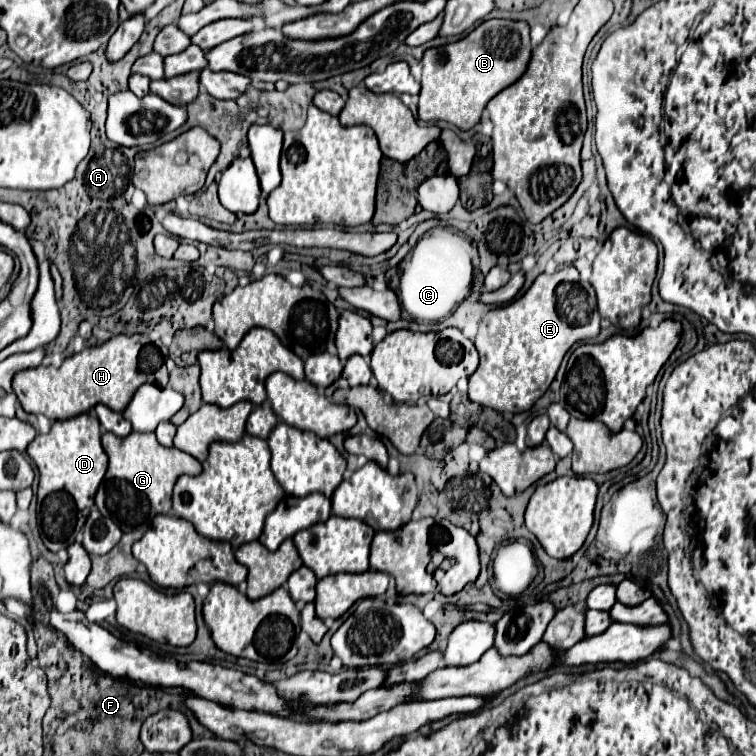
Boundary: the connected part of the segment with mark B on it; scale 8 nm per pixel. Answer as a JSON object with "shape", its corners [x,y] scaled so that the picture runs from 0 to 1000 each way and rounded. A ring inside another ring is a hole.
{"shape":[[[642,26],[634,32],[626,42],[620,42],[615,50],[581,61],[567,63],[560,71],[560,101],[557,101],[557,122],[554,122],[554,159],[589,159],[607,172],[626,169],[642,138],[657,127],[668,114],[676,114],[681,106],[689,103],[689,98],[697,93],[697,85],[702,79],[702,56],[700,56],[700,32],[697,29],[681,29],[681,26]]]}

